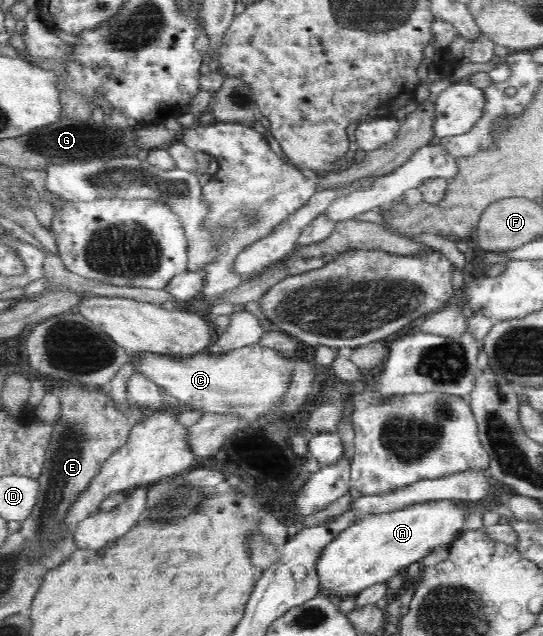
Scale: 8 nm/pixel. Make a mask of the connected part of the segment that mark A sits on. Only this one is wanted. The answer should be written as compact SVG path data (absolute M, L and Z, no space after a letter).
M440 500L362 517L339 532L323 550L317 562L320 595L339 601L378 583L389 582L411 564L421 562L435 548L453 543L457 532L465 526L467 516L480 508L478 503Z

